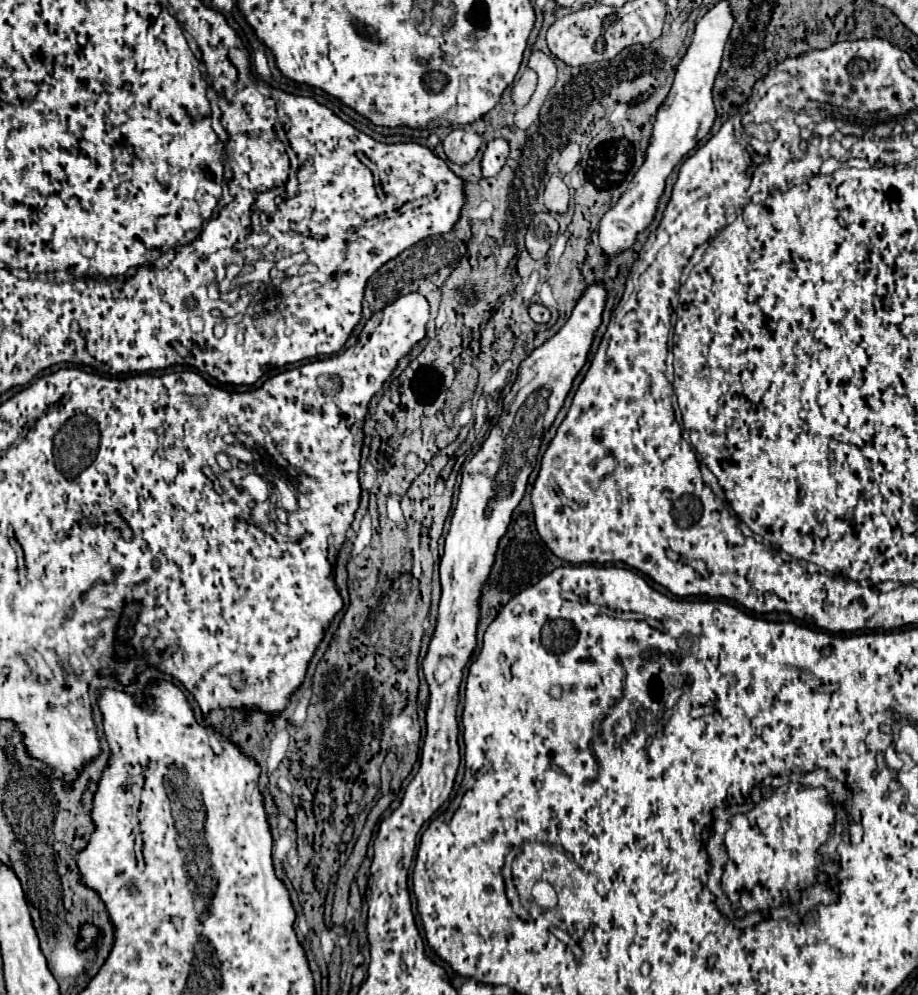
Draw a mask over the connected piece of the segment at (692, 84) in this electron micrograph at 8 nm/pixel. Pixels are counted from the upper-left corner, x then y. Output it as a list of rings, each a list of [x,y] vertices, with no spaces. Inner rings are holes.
[[[720,1],[716,7],[712,7],[698,23],[692,37],[692,43],[676,67],[676,77],[672,83],[672,89],[664,103],[658,109],[656,123],[652,129],[650,145],[646,147],[644,163],[638,169],[638,173],[632,179],[632,187],[628,187],[618,203],[610,207],[602,219],[600,219],[600,247],[602,253],[608,257],[614,257],[626,249],[630,249],[636,243],[638,233],[650,227],[654,221],[654,213],[660,201],[660,195],[664,193],[666,179],[670,177],[672,169],[682,161],[686,153],[690,153],[702,137],[706,137],[714,125],[716,111],[712,103],[712,85],[720,69],[720,59],[724,51],[724,43],[728,41],[730,29],[734,25],[734,17],[730,11],[730,5],[726,1]]]

